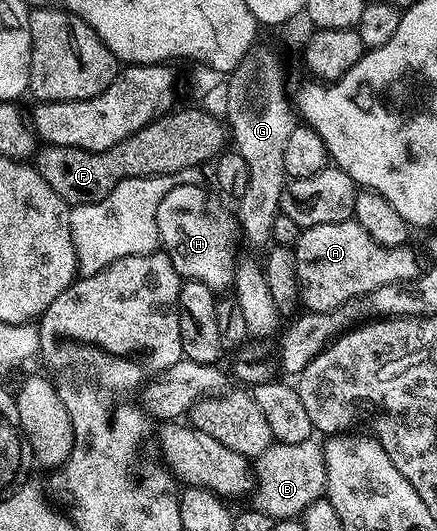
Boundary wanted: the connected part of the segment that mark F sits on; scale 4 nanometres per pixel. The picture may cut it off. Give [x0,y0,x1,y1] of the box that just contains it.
[35,108,227,207]

